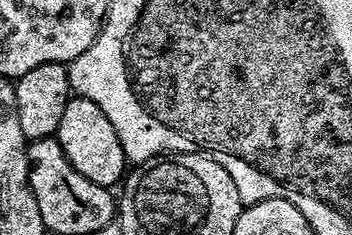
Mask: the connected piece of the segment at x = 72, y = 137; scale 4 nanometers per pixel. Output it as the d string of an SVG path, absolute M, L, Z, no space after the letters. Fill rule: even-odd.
M73 95L69 99L54 138L62 146L70 166L74 166L74 170L78 170L82 178L90 178L90 182L98 182L106 189L111 189L112 184L121 183L126 172L122 142L118 142L118 134L114 134L110 118L106 118L106 114L102 114L102 110L98 110L98 106L90 102L90 98Z

